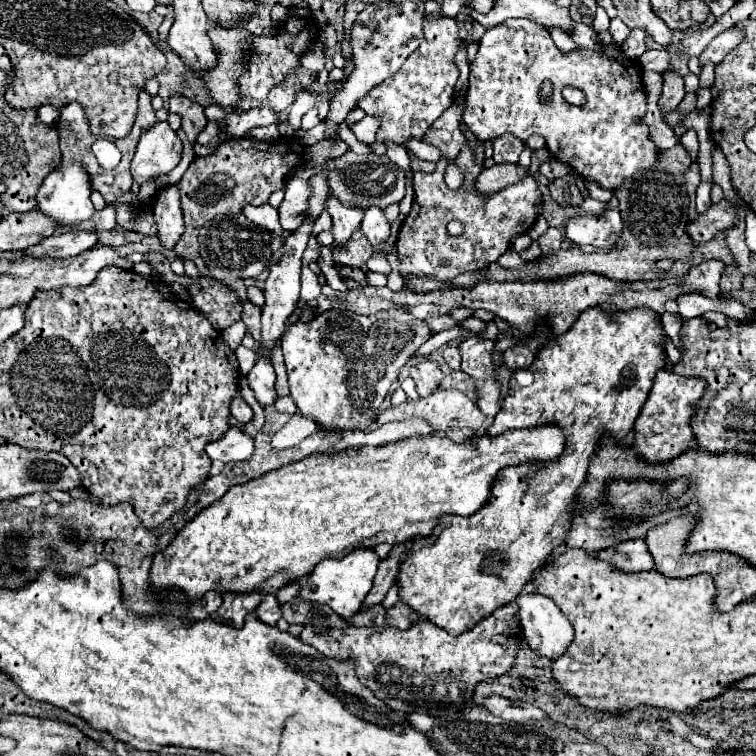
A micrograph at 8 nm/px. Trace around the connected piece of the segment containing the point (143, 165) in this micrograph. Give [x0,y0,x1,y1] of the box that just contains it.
[132,122,182,182]

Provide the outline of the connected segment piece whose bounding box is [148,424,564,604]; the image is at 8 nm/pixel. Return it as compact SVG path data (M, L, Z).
M558 426L506 430L500 436L474 436L464 442L452 442L446 436L414 436L386 446L346 448L332 454L312 454L300 462L272 470L252 482L232 486L222 500L200 510L176 532L176 538L154 554L150 568L150 590L162 596L170 590L186 594L188 604L200 600L206 592L276 592L282 586L312 574L316 564L328 556L342 558L356 548L374 548L382 542L400 544L418 536L432 534L438 518L444 514L472 516L488 504L492 482L500 468L558 460L564 452L564 434Z

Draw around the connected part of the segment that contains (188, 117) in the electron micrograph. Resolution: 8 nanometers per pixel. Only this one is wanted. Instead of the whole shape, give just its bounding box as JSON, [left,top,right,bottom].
[168,94,206,142]

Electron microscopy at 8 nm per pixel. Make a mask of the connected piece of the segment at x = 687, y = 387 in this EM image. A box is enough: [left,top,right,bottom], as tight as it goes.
[632,368,706,462]

